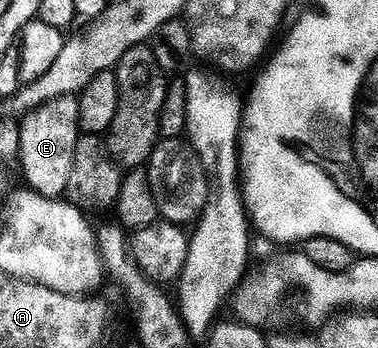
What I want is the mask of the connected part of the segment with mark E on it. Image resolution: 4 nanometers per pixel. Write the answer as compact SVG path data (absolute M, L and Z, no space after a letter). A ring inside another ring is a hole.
M69 88L69 92L53 92L53 96L45 96L45 100L39 101L29 110L27 121L23 120L20 125L19 161L25 170L26 185L40 196L58 199L68 191L74 154L81 139L81 93L80 88Z

